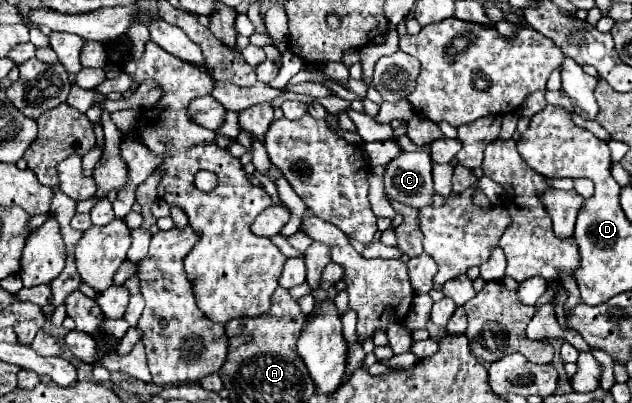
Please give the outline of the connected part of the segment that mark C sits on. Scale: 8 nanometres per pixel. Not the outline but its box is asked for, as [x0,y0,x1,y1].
[384,150,432,208]

